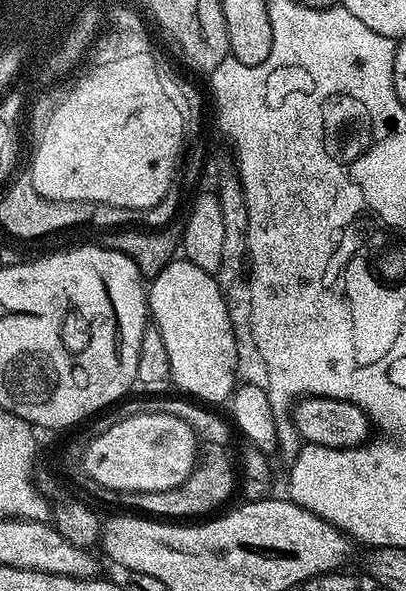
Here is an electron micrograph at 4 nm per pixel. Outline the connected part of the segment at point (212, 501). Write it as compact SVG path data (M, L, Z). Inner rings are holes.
M209 443L203 448L202 454L197 458L196 468L190 473L190 477L180 487L166 489L165 491L147 492L138 503L137 510L148 517L163 517L168 521L184 521L189 517L208 517L219 512L225 506L224 502L232 495L232 490L237 490L238 475L232 472L232 463L228 460L225 448L218 443Z

